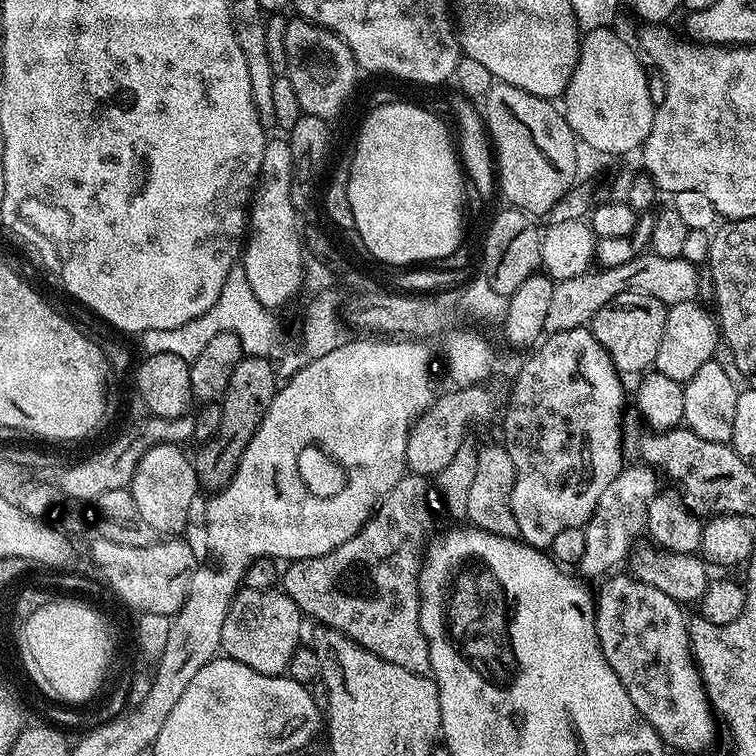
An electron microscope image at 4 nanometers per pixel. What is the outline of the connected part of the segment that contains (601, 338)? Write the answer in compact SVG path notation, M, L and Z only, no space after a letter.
M618 294L618 298L606 302L606 306L592 316L590 331L604 347L606 354L610 354L617 372L643 374L655 365L667 313L666 305L650 294Z

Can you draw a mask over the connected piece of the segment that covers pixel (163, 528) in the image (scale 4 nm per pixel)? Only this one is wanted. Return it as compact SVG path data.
M155 444L138 462L132 476L130 491L138 514L142 514L152 529L164 538L176 538L183 533L180 531L188 524L188 515L198 493L196 465L184 450L175 444Z

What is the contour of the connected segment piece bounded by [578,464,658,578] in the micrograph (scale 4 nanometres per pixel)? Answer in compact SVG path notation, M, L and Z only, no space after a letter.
M648 464L642 466L627 465L622 468L610 485L598 500L595 514L591 516L584 526L586 534L586 549L582 556L582 562L578 565L580 571L586 576L594 578L605 577L615 568L628 554L634 540L643 532L648 523L649 504L656 496L657 471Z

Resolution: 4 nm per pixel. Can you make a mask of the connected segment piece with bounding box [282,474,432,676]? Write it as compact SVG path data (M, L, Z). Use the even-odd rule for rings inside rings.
M404 475L398 486L394 486L394 490L390 490L390 494L380 501L376 511L362 530L354 534L354 538L330 550L330 554L293 560L282 572L283 591L300 607L305 617L313 616L321 625L337 628L355 644L378 654L378 658L394 662L394 666L402 666L402 670L410 670L419 676L427 676L430 672L428 639L420 625L420 566L429 539L428 527L432 524L432 512L428 509L428 484L425 477Z

